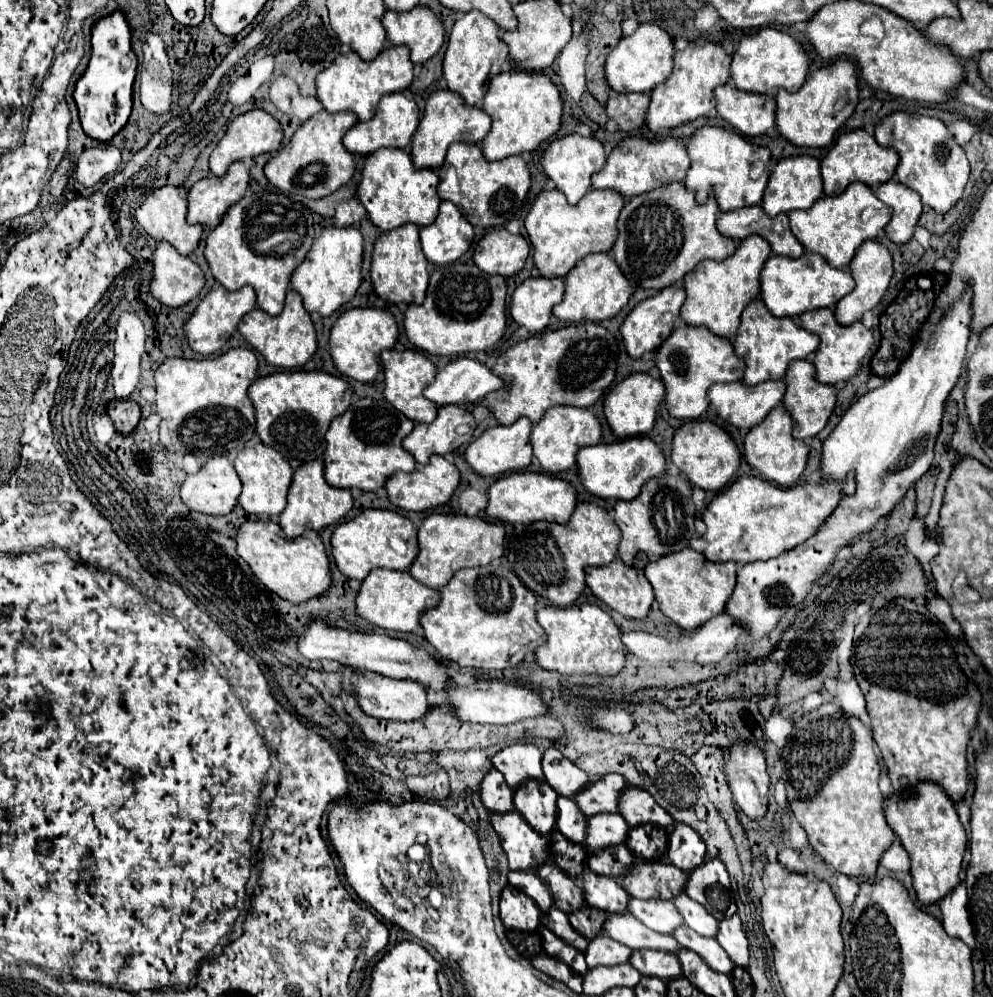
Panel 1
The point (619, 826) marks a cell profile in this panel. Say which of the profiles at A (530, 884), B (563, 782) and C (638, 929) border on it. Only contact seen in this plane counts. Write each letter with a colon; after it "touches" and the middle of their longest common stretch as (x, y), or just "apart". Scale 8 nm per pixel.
A: apart
B: apart
C: apart

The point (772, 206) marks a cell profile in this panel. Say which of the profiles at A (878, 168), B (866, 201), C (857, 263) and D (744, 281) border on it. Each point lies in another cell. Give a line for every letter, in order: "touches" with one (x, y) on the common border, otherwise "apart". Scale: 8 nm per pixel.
A: touches (821, 177)
B: touches (807, 208)
C: apart
D: apart

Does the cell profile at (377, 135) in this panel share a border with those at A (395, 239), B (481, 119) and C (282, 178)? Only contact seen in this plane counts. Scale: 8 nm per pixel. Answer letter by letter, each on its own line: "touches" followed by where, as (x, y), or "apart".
A: apart
B: touches (417, 125)
C: touches (343, 142)

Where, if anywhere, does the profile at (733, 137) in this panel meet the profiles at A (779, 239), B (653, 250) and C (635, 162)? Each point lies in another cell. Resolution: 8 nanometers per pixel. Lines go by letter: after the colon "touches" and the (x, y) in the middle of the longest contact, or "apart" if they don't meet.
A: touches (740, 207)
B: touches (706, 201)
C: touches (689, 160)

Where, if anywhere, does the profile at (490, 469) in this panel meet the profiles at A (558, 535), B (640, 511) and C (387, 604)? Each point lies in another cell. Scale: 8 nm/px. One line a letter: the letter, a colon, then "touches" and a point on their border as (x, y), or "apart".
A: apart
B: apart
C: apart

